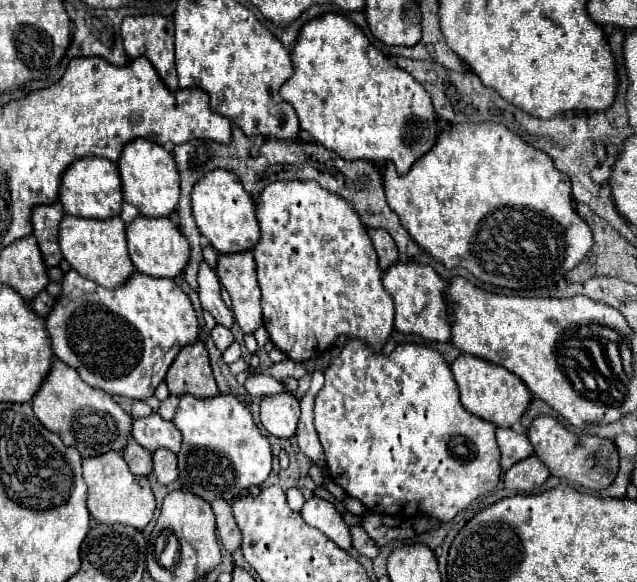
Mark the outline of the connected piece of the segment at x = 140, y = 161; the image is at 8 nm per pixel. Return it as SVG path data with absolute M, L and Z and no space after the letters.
M137 138L123 148L123 154L117 162L121 182L123 182L123 198L133 204L143 216L169 216L179 202L179 170L175 158L163 146L149 142L145 138Z

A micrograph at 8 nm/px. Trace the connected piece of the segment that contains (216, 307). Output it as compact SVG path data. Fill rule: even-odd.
M201 262L199 266L199 300L201 300L203 310L207 310L217 320L217 324L227 326L227 328L233 326L235 322L233 312L221 300L217 274L213 268L207 266L207 262Z

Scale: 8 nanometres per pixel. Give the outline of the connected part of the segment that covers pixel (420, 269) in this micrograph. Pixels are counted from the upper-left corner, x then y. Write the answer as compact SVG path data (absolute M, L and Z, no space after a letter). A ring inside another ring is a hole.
M415 262L391 266L383 274L383 286L393 296L395 302L395 330L401 334L415 334L423 340L433 342L449 342L451 340L451 324L447 314L447 288L445 282L431 266L421 266Z

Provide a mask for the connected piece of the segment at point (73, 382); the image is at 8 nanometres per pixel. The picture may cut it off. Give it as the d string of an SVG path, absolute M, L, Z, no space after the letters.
M53 360L49 376L33 398L33 412L47 430L57 432L65 446L77 448L83 458L105 454L109 450L123 452L131 436L133 418L117 402L113 402L107 392L85 384L77 370L61 360Z

